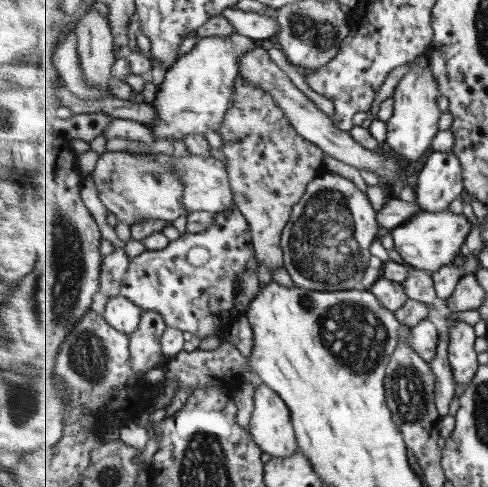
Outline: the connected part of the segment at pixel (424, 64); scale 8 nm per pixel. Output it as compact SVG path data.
M429 52L417 55L411 61L411 69L403 75L398 82L394 93L395 112L387 121L387 141L385 146L394 154L401 156L406 162L421 158L433 144L435 136L439 134L439 118L441 118L441 108L439 108L439 81L431 69L433 56Z

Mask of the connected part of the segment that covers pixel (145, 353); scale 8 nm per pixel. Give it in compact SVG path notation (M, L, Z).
M144 312L137 330L130 336L131 357L134 360L135 373L146 373L153 370L159 362L161 355L164 355L162 349L163 333L166 330L166 321L159 312Z

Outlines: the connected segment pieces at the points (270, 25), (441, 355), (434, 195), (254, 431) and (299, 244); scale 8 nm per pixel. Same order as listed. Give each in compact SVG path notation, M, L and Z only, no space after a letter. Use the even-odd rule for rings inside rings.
M233 7L224 11L222 15L230 22L235 31L249 36L256 42L268 40L281 30L276 19L263 13L245 12Z
M451 328L440 329L439 344L437 348L437 356L433 358L433 362L430 366L434 369L436 377L435 388L435 402L439 408L439 414L441 416L447 416L451 410L451 402L455 399L457 394L457 382L450 366L449 347L451 346L451 340L449 340L449 333Z
M435 151L417 174L417 201L425 211L448 210L449 204L466 193L463 165L457 153Z
M265 384L256 388L255 410L251 415L250 433L263 452L287 458L299 451L289 405L274 389Z
M325 172L309 183L306 194L295 204L291 220L283 229L284 269L292 281L301 288L327 292L363 289L363 278L371 260L369 250L381 227L378 212L371 206L365 192L361 192L351 180L332 172Z

